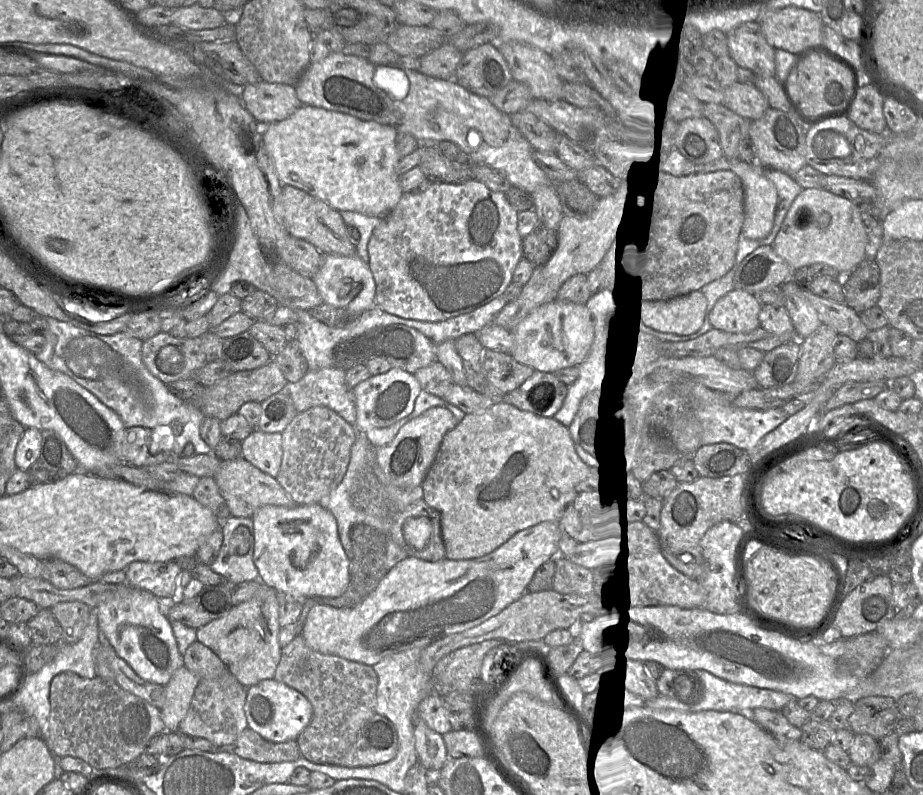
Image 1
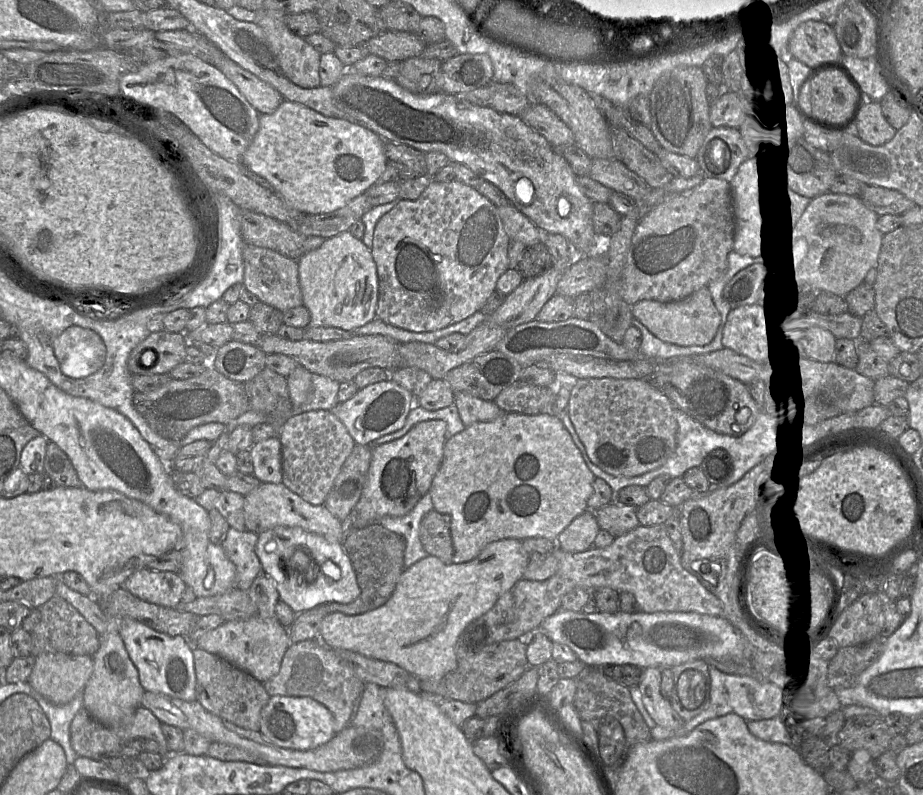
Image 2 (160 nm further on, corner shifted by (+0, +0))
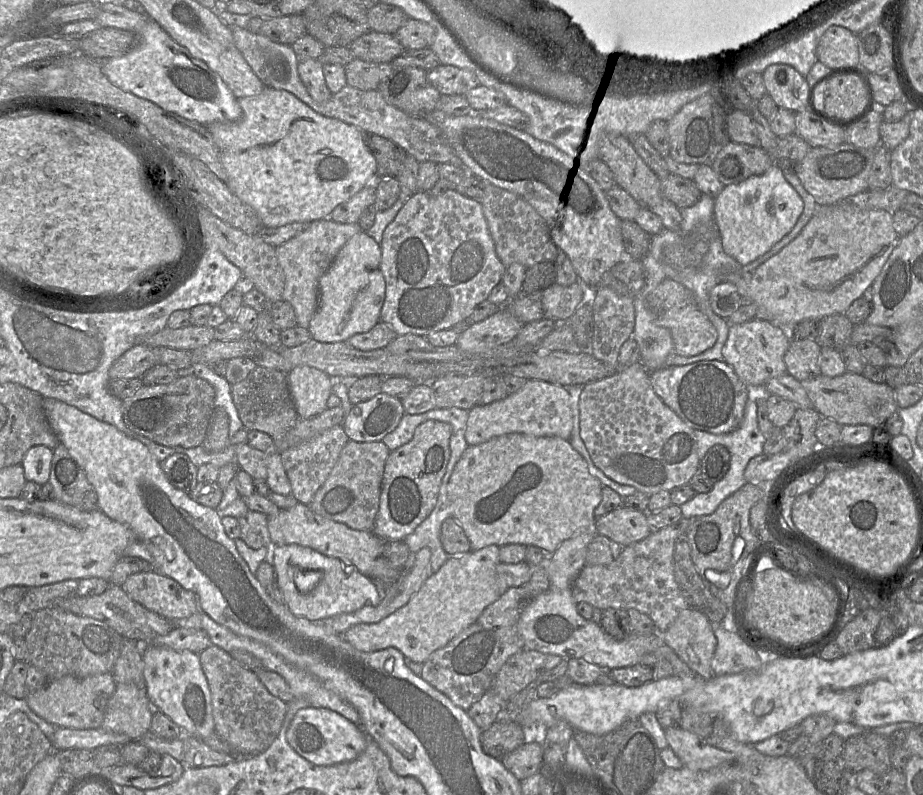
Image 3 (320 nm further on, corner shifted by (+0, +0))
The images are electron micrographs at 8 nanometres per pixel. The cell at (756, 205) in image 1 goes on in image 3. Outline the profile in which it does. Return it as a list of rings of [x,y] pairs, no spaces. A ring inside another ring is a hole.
[[[779,166],[762,175],[727,185],[714,199],[713,219],[723,251],[738,264],[747,265],[768,252],[796,224],[803,200],[784,179]]]

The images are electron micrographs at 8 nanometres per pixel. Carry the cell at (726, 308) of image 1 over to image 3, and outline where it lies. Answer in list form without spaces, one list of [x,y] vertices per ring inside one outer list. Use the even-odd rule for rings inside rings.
[[[754,318],[742,324],[728,325],[727,340],[722,348],[724,361],[752,391],[762,390],[770,379],[786,373],[784,355],[790,344],[786,329],[770,321]]]

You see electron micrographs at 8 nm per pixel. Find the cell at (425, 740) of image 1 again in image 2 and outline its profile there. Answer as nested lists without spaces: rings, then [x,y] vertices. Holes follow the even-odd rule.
[[[512,538],[494,541],[488,544],[477,557],[465,563],[444,563],[438,557],[429,555],[404,570],[392,597],[386,604],[375,610],[357,615],[346,615],[340,612],[330,613],[322,621],[319,637],[327,646],[331,647],[332,649],[350,650],[373,659],[397,664],[408,671],[411,675],[417,677],[420,681],[420,686],[421,683],[440,683],[448,673],[457,668],[456,645],[466,627],[473,621],[486,614],[503,594],[509,591],[519,580],[524,577],[524,573],[530,562],[530,554],[524,549],[522,541],[523,540]]]

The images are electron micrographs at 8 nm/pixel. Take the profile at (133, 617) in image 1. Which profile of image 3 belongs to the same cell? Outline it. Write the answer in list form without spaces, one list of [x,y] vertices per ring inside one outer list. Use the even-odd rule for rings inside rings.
[[[145,643],[143,661],[146,692],[153,707],[167,715],[186,735],[204,739],[213,734],[215,724],[211,692],[199,654]]]

